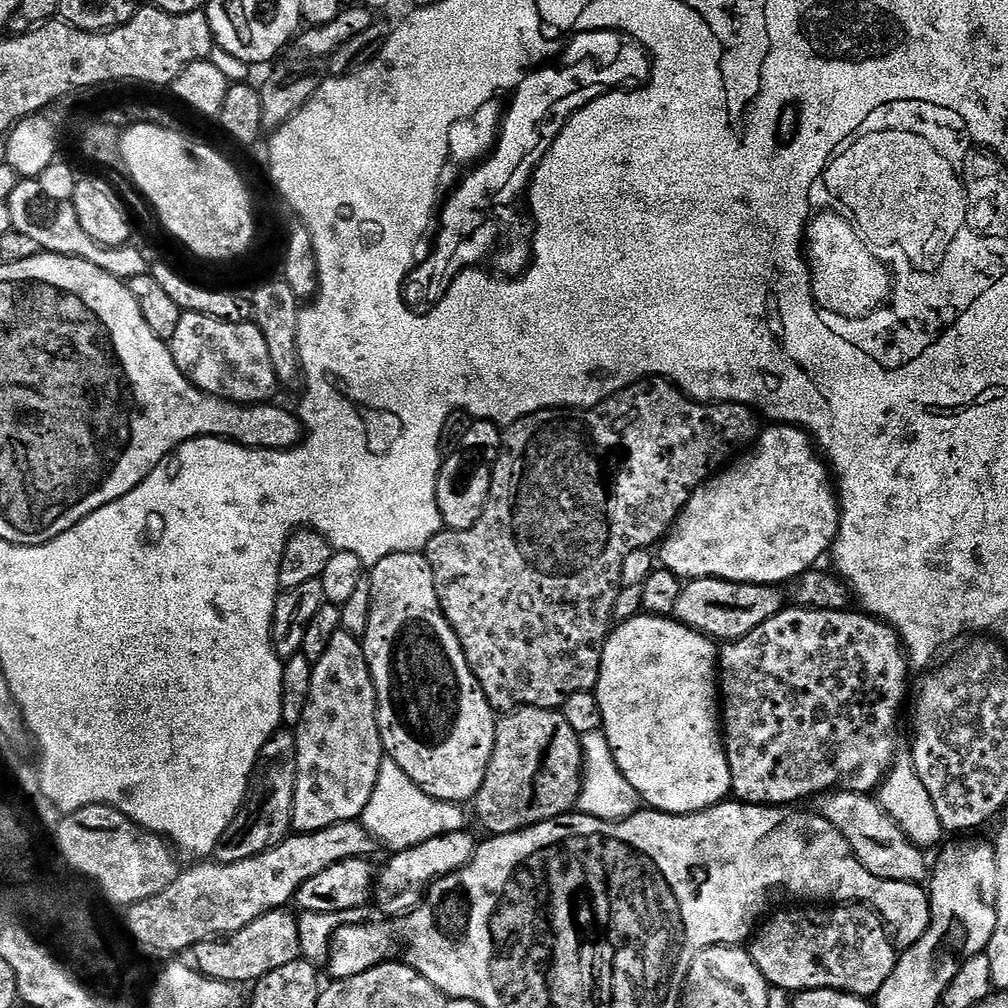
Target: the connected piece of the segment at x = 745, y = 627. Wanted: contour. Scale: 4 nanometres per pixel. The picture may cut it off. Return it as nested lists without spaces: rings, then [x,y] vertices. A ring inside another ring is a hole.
[[[702,578],[687,581],[678,594],[675,619],[696,632],[703,632],[713,642],[737,640],[750,630],[762,626],[774,614],[786,607],[786,596],[779,587],[771,584],[739,584],[718,578]]]

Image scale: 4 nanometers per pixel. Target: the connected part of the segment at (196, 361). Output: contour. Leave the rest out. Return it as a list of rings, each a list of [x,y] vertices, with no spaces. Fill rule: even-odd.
[[[184,312],[178,322],[178,330],[174,330],[170,347],[178,370],[182,370],[185,378],[202,392],[209,392],[212,396],[221,396],[223,400],[238,404],[262,404],[275,397],[272,395],[278,389],[278,381],[274,374],[274,362],[270,362],[266,338],[262,338],[262,330],[258,330],[254,322],[239,324],[219,320],[207,312]]]

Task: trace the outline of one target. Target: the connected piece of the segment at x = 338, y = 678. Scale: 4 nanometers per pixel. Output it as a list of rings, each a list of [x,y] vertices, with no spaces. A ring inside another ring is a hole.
[[[341,630],[330,638],[330,647],[326,654],[316,664],[312,665],[312,681],[310,682],[310,698],[306,702],[306,710],[302,710],[300,723],[295,725],[296,733],[296,785],[294,786],[294,810],[292,811],[292,827],[297,833],[317,832],[326,826],[334,826],[338,822],[347,820],[360,820],[366,810],[366,802],[370,802],[370,794],[374,794],[374,786],[378,782],[378,770],[386,759],[384,743],[380,737],[378,714],[376,713],[376,687],[372,681],[372,672],[364,657],[363,643],[349,632]]]

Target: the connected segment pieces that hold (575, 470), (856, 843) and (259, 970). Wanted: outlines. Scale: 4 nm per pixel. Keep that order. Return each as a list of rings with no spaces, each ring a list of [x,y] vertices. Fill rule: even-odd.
[[[646,376],[608,400],[595,404],[593,408],[543,408],[503,429],[502,450],[496,463],[491,465],[490,498],[486,498],[486,510],[482,510],[482,518],[478,518],[470,530],[441,530],[437,536],[430,538],[426,549],[440,609],[455,630],[460,645],[464,647],[466,662],[474,678],[478,678],[493,709],[501,713],[517,708],[560,710],[570,694],[596,691],[602,662],[600,650],[614,622],[612,611],[622,587],[622,564],[626,556],[639,548],[651,549],[663,541],[676,521],[676,515],[686,506],[690,494],[694,494],[698,485],[719,473],[733,457],[743,453],[757,439],[756,420],[757,413],[749,405],[702,404],[699,400],[690,399],[672,381],[662,376]]]
[[[833,790],[823,793],[815,804],[814,808],[818,815],[843,834],[846,842],[850,842],[854,854],[862,862],[862,866],[870,870],[870,874],[883,880],[911,884],[923,881],[923,876],[925,879],[929,875],[930,864],[929,861],[928,864],[924,861],[925,853],[909,840],[908,835],[884,813],[883,808],[871,795]]]
[[[287,907],[275,908],[262,914],[262,918],[254,918],[254,922],[242,926],[242,930],[231,936],[194,945],[190,956],[196,959],[196,971],[209,976],[211,980],[245,986],[244,984],[251,985],[270,974],[270,970],[278,970],[278,966],[287,966],[289,962],[301,959],[298,916],[295,911],[288,911],[292,910]]]

